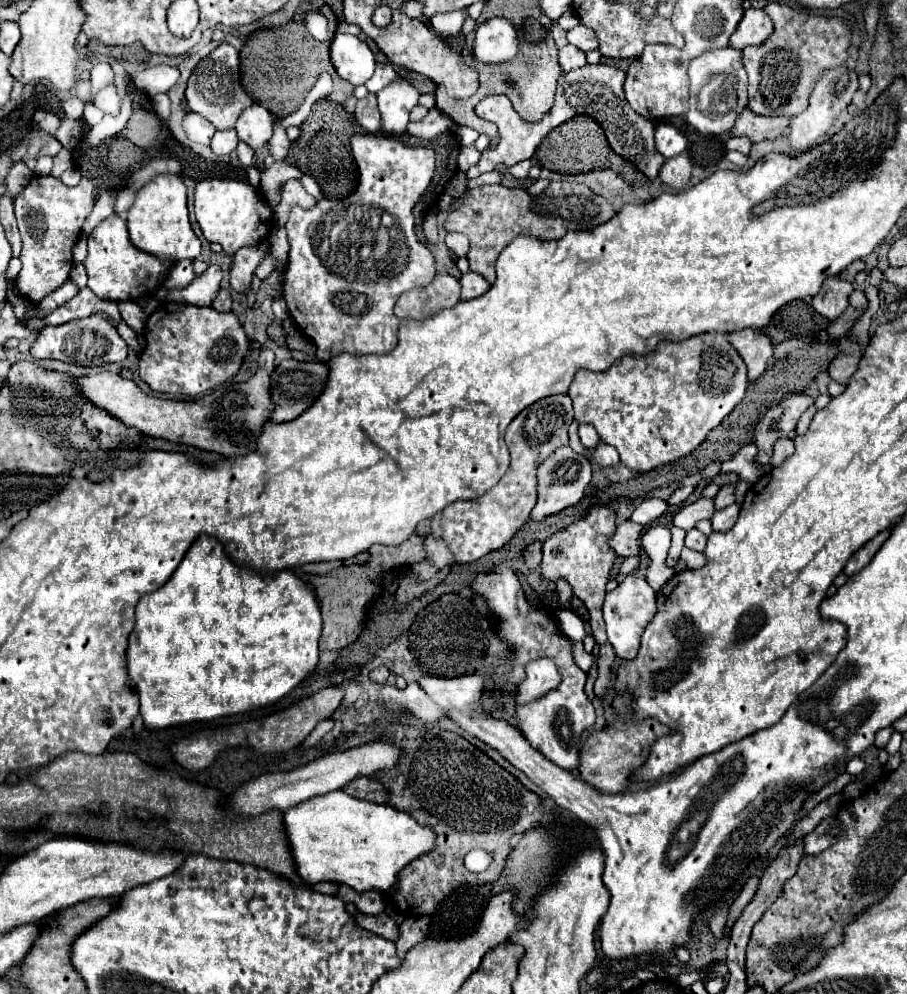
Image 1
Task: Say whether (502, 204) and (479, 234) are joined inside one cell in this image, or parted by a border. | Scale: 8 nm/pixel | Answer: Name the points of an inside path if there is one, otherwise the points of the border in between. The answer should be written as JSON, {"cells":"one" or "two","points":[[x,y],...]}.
{"cells":"one","points":[[481,225]]}

